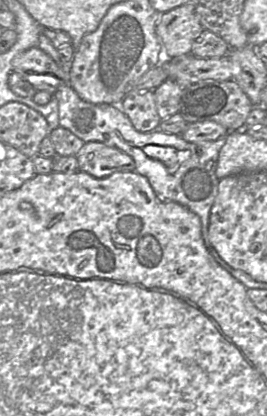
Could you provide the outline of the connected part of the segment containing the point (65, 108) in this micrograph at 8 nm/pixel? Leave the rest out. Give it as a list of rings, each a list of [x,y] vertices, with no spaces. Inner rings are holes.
[[[60,85],[54,93],[58,101],[59,126],[70,130],[82,141],[102,142],[127,153],[135,163],[135,172],[149,181],[155,194],[163,200],[178,203],[194,212],[201,221],[204,245],[208,252],[221,258],[208,237],[211,209],[218,191],[216,164],[226,137],[191,143],[180,135],[160,130],[139,132],[118,105],[93,104],[82,100],[70,85]]]

